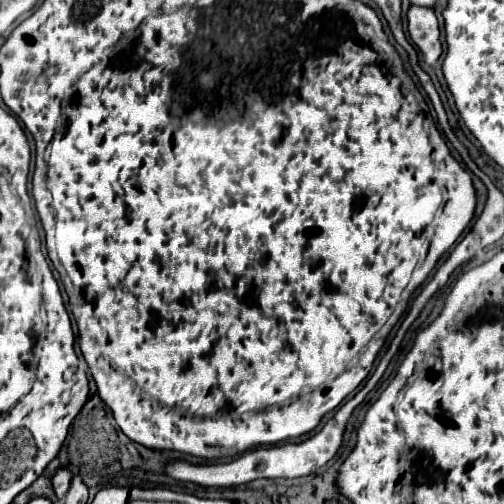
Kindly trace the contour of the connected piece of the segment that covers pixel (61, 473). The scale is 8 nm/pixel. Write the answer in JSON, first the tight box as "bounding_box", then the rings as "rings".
{"bounding_box":[51,467,73,499],"rings":[[[61,467],[61,469],[57,469],[57,471],[55,471],[55,475],[53,475],[51,483],[53,483],[55,495],[57,495],[59,499],[63,499],[63,497],[65,497],[65,493],[69,491],[71,477],[73,477],[73,475],[71,475],[71,471],[69,471],[69,469],[65,469],[65,467]]]}

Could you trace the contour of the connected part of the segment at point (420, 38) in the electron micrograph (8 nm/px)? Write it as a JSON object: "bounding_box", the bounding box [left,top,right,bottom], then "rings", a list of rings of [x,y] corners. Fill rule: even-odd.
{"bounding_box":[407,5,443,65],"rings":[[[411,5],[407,11],[407,33],[423,53],[425,63],[433,65],[443,51],[439,41],[439,23],[433,9]]]}

